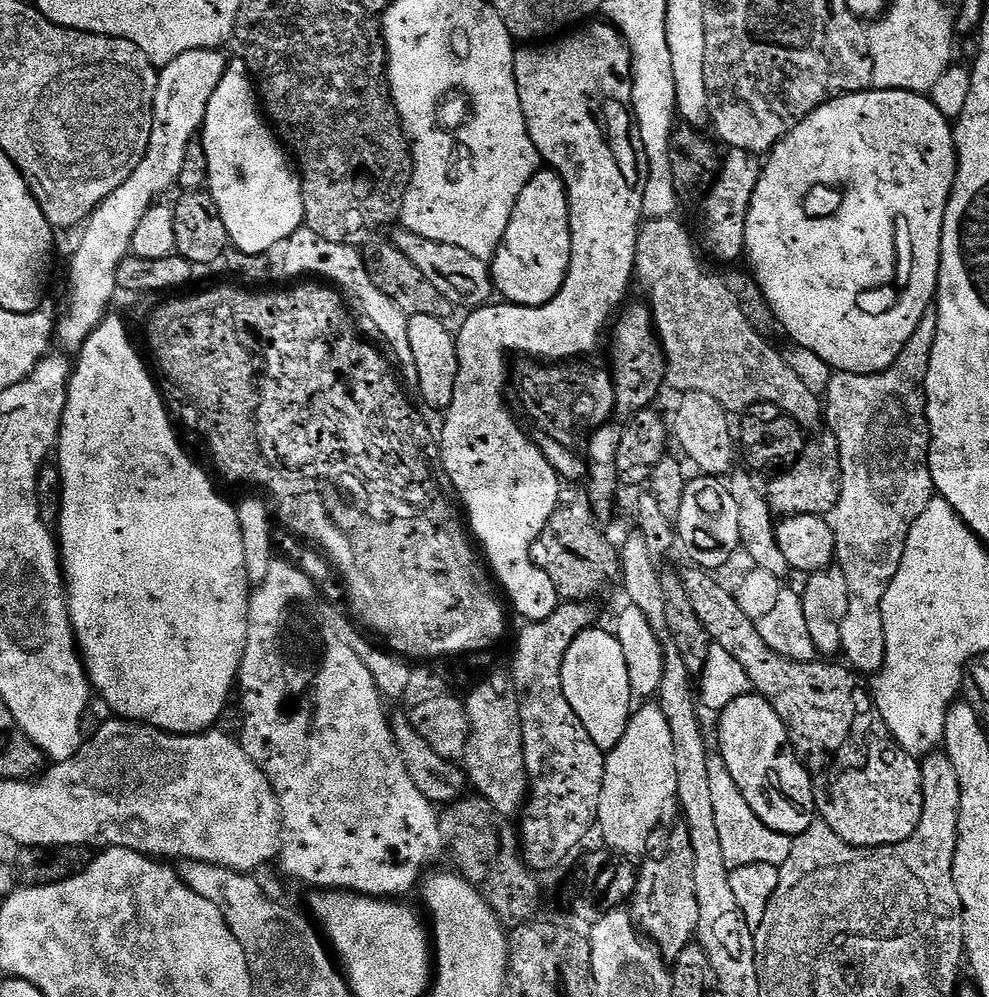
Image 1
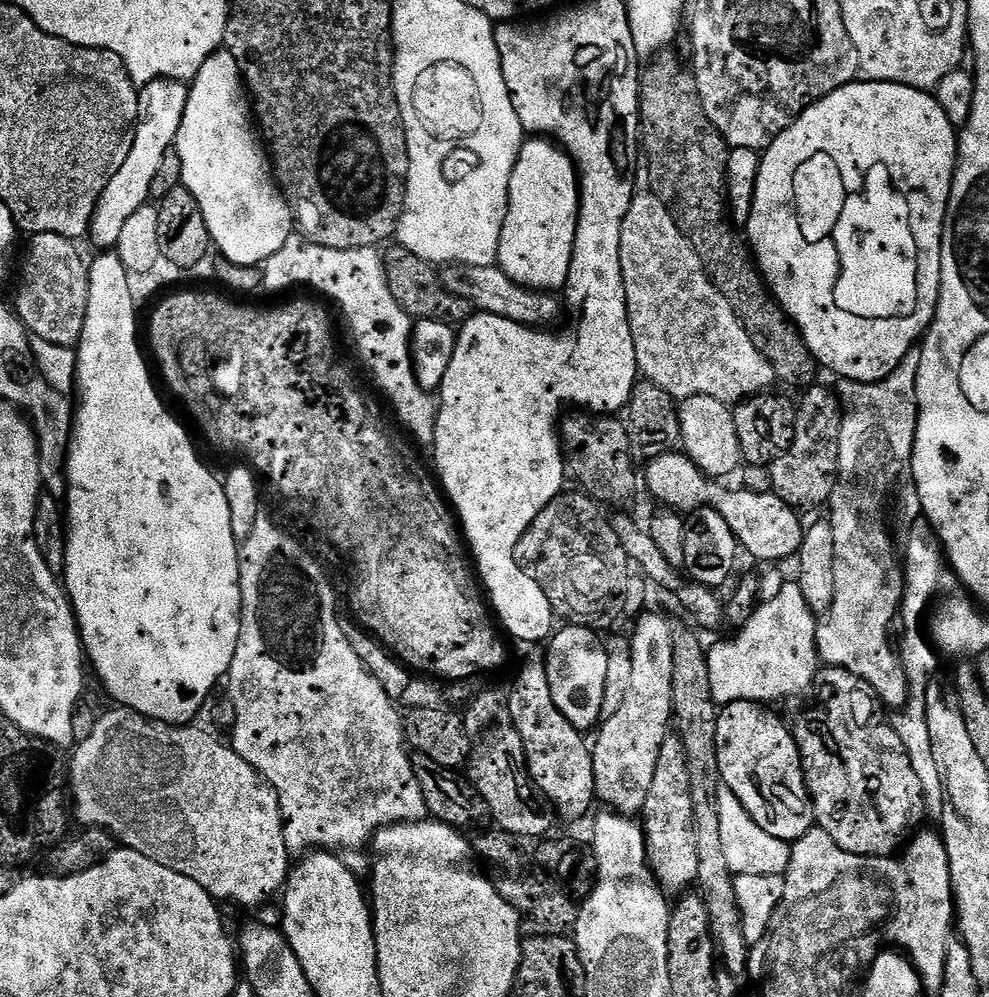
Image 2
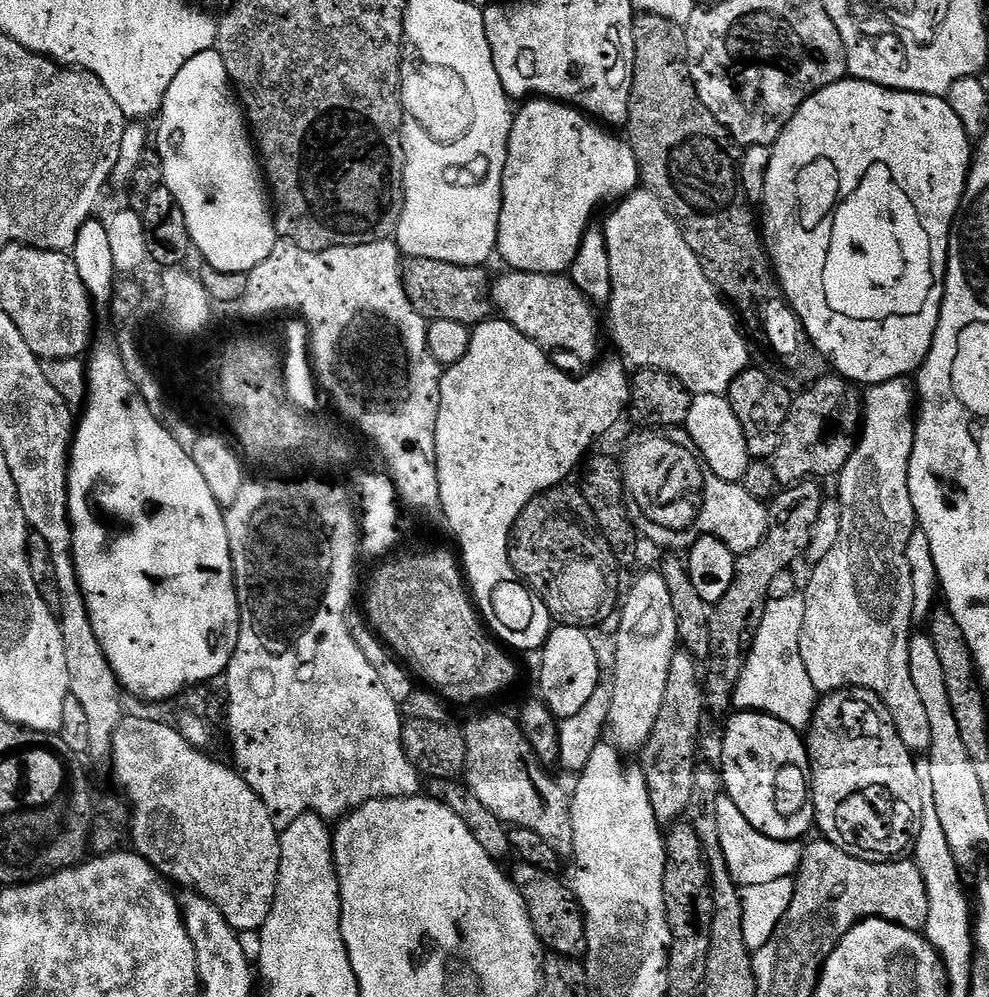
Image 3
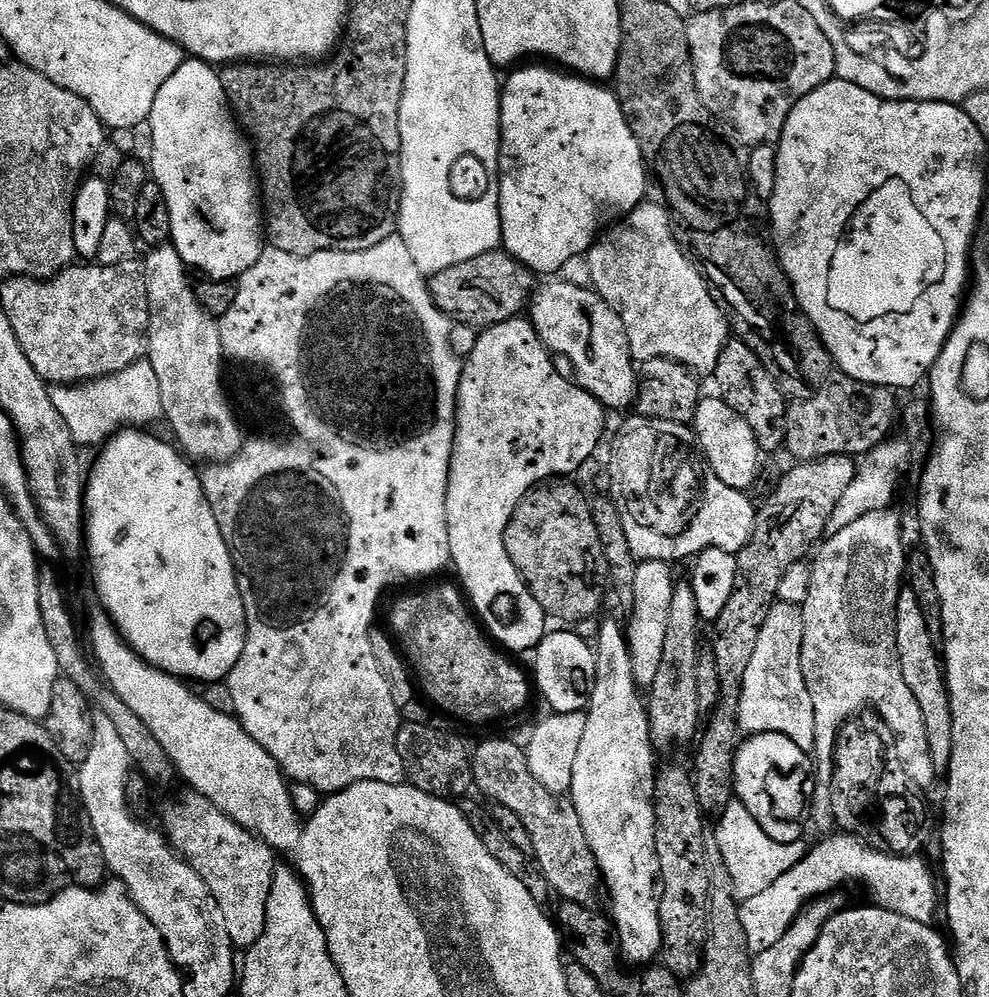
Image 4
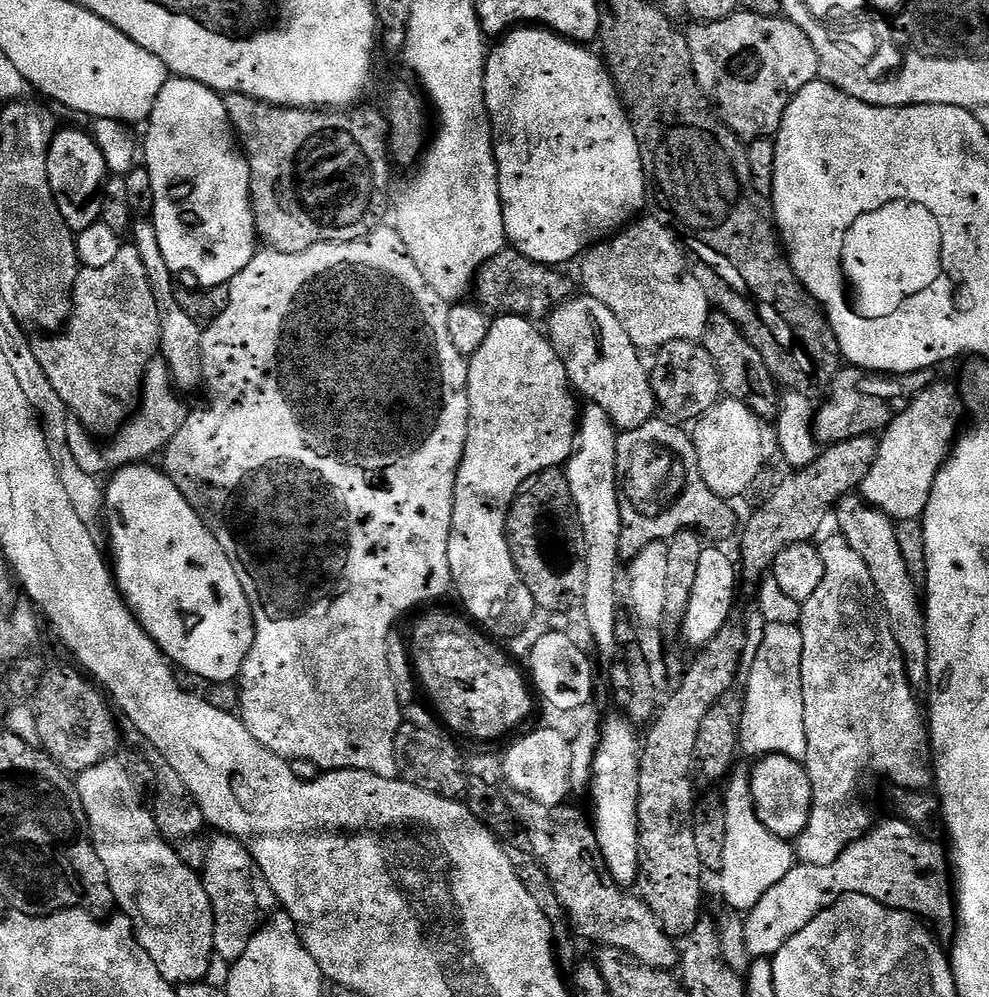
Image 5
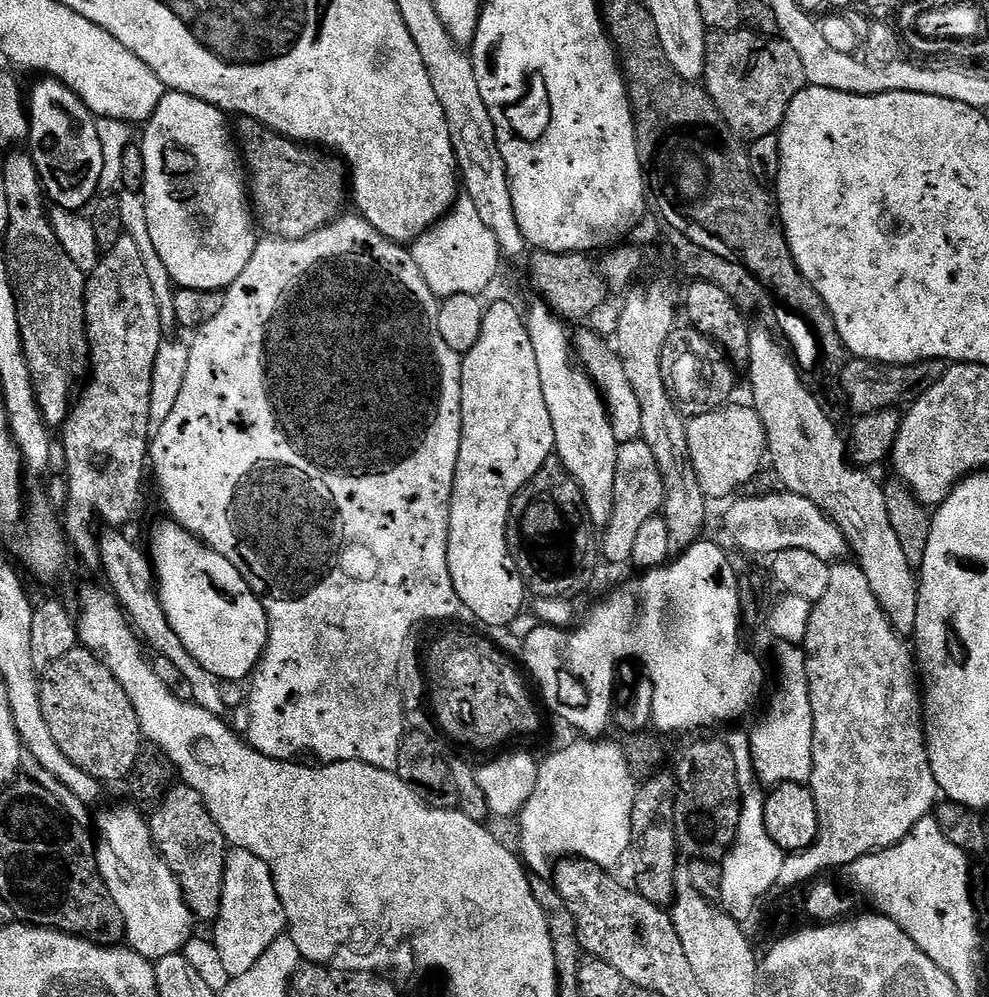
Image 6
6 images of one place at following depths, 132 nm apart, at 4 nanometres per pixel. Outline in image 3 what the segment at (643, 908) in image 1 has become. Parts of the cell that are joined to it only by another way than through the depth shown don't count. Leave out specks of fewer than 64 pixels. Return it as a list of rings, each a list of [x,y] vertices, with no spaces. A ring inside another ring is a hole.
[[[678,650],[671,660],[669,681],[662,700],[662,710],[654,722],[654,730],[641,749],[640,767],[646,778],[647,793],[654,809],[655,818],[662,826],[677,823],[685,817],[690,804],[691,791],[694,788],[694,774],[698,762],[695,762],[698,734],[702,714],[706,710],[706,697],[696,667],[697,661],[685,650]]]

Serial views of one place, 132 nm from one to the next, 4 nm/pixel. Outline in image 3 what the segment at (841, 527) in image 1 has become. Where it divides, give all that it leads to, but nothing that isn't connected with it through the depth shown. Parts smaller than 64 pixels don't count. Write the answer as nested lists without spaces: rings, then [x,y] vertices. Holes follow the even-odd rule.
[[[908,378],[882,382],[881,384],[871,385],[862,396],[862,427],[858,433],[856,449],[852,452],[850,462],[840,471],[838,483],[840,483],[840,513],[842,514],[842,530],[838,542],[834,542],[834,550],[822,558],[811,569],[812,577],[808,580],[808,589],[802,592],[806,602],[806,618],[802,622],[802,638],[800,639],[800,649],[802,650],[802,662],[806,662],[806,674],[810,674],[810,682],[814,682],[817,693],[827,694],[836,692],[840,688],[864,688],[867,692],[873,692],[884,701],[885,706],[890,710],[891,720],[895,722],[895,728],[899,736],[914,754],[925,753],[930,742],[930,722],[927,720],[926,710],[923,708],[922,698],[918,694],[918,689],[914,686],[914,678],[910,678],[910,640],[914,635],[912,623],[914,623],[914,578],[910,570],[910,558],[908,557],[908,547],[913,532],[917,531],[916,511],[914,502],[910,498],[910,486],[908,485],[908,467],[910,458],[914,450],[914,438],[916,437],[917,417],[914,413],[918,408],[918,392],[914,387],[913,381]]]

